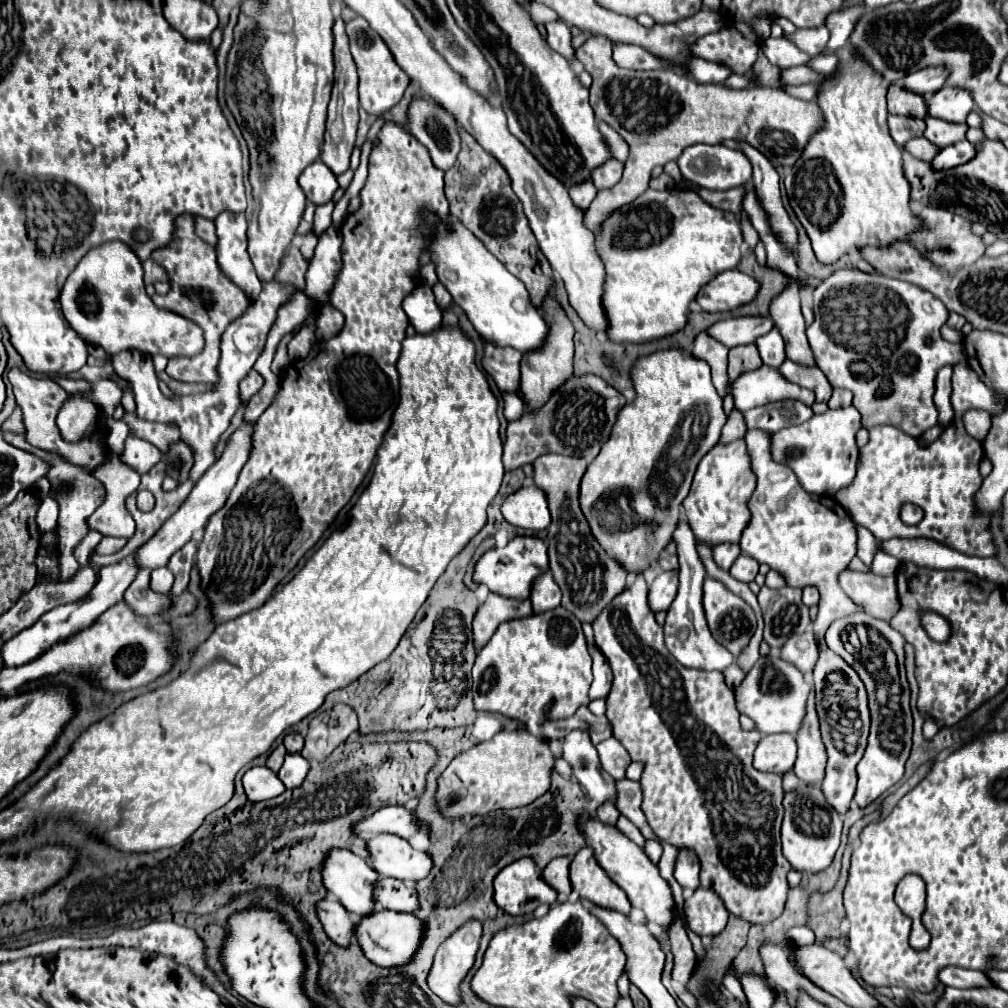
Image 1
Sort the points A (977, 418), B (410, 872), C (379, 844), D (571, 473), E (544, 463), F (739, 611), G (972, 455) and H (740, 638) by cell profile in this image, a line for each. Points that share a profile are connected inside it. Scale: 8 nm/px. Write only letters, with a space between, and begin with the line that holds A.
A
B C
D E
F H
G

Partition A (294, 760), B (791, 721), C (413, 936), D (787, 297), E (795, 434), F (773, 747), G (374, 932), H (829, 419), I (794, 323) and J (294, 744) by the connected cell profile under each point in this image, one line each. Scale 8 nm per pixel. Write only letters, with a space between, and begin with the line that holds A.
A
B
C G
D I
E H
F
J

